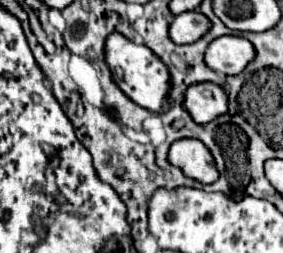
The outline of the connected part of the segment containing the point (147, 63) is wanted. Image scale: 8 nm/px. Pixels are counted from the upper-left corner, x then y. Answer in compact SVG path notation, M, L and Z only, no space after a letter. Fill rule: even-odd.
M111 33L105 39L105 63L111 69L113 81L119 85L119 89L137 105L159 111L167 103L167 91L169 91L169 71L167 67L147 49L145 45L133 43L131 39L123 37L121 33ZM123 71L123 75L121 75Z

